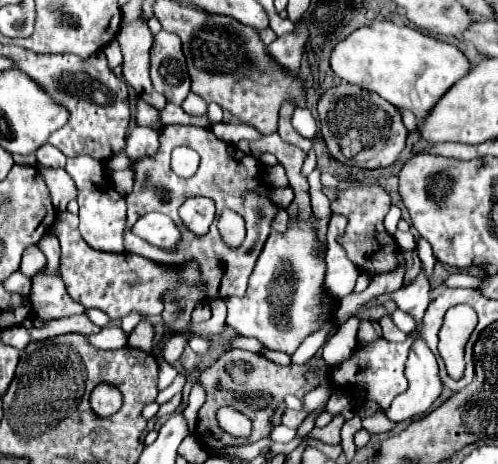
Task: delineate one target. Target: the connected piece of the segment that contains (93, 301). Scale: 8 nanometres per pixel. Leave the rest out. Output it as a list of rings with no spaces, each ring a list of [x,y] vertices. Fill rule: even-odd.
[[[63,211],[57,215],[55,233],[59,235],[59,243],[61,243],[61,269],[59,271],[61,271],[61,277],[67,285],[67,293],[77,303],[85,305],[87,309],[97,307],[97,309],[105,311],[111,319],[123,319],[127,313],[133,313],[133,311],[139,313],[141,317],[161,315],[161,311],[163,311],[163,303],[159,301],[161,293],[175,289],[179,283],[195,283],[199,279],[199,267],[195,261],[189,261],[179,269],[167,269],[167,267],[155,265],[149,259],[143,259],[139,255],[133,255],[133,257],[127,255],[127,259],[125,259],[123,253],[105,253],[105,251],[97,251],[97,249],[89,247],[85,243],[85,239],[81,239],[81,233],[77,229],[77,215],[73,215],[69,211]]]

